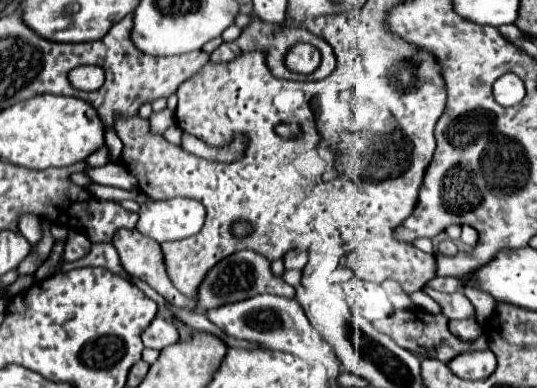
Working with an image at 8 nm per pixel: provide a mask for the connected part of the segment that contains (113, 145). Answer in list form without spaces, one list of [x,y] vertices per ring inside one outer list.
[[[107,128],[107,130],[105,130],[105,146],[107,146],[107,150],[109,150],[109,162],[119,162],[123,142],[119,140],[119,136],[115,134],[113,128]]]

